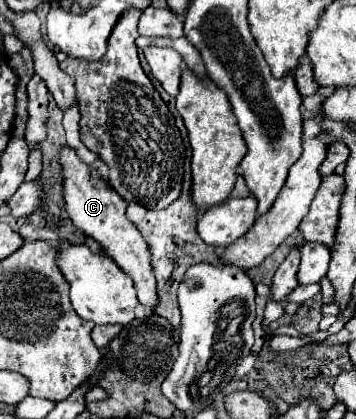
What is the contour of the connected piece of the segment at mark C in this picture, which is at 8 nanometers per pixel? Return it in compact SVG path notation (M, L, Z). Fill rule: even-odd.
M65 148L61 152L61 166L63 166L63 198L67 204L67 214L73 220L73 224L83 230L87 236L91 236L95 242L103 246L103 250L117 262L119 268L125 270L135 282L137 298L141 304L153 308L157 304L157 292L155 292L155 276L149 264L149 248L143 240L141 232L133 226L133 222L125 216L125 200L105 182L97 176L97 170L83 164L71 148Z

